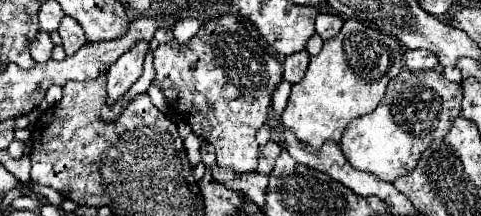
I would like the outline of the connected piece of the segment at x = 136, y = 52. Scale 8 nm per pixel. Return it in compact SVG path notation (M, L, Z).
M140 41L130 51L126 51L110 69L108 69L108 105L114 105L142 75L144 57L148 53L148 43Z

